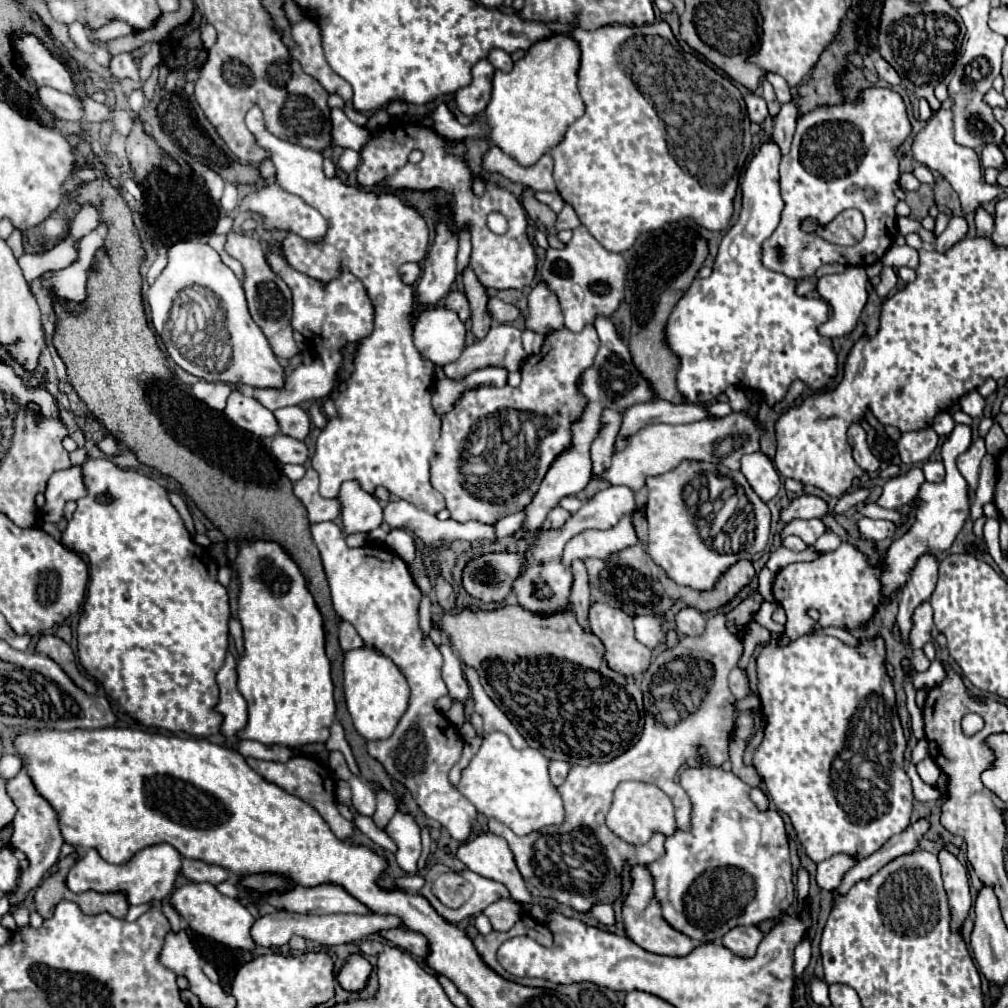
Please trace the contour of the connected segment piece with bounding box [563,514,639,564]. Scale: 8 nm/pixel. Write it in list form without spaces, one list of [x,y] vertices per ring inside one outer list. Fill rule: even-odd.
[[[625,514],[613,528],[609,530],[585,530],[571,538],[563,552],[563,562],[571,564],[573,560],[583,558],[603,558],[609,560],[611,554],[635,546],[637,534],[633,528],[633,514]]]

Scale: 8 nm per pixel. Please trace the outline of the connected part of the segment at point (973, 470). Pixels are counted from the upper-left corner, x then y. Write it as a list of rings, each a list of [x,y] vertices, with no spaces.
[[[977,438],[973,442],[973,446],[957,458],[957,468],[965,476],[965,480],[969,482],[969,494],[971,496],[975,494],[975,486],[977,486],[977,480],[979,480],[979,462],[985,456],[985,452],[987,450],[985,450],[985,444],[983,444],[983,438]]]

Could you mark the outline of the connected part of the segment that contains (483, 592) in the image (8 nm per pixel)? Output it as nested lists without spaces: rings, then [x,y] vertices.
[[[483,554],[471,560],[463,570],[463,586],[487,604],[501,602],[511,590],[513,580],[523,572],[523,554]]]

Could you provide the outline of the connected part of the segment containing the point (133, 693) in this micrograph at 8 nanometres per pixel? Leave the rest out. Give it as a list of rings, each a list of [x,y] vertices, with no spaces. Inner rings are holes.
[[[87,456],[83,466],[83,482],[87,486],[87,496],[77,500],[77,508],[73,518],[69,520],[65,532],[63,532],[63,546],[69,550],[75,550],[77,554],[83,554],[89,558],[89,590],[87,590],[87,600],[83,606],[83,616],[79,620],[77,628],[77,640],[79,640],[79,660],[83,668],[89,672],[89,676],[97,678],[105,692],[119,704],[123,712],[133,716],[145,726],[155,726],[155,728],[165,728],[173,734],[191,734],[191,736],[211,736],[217,734],[223,722],[223,716],[215,712],[215,702],[219,702],[219,688],[215,682],[215,674],[225,662],[225,652],[229,646],[229,598],[227,590],[215,580],[215,574],[218,571],[218,565],[211,560],[205,548],[197,546],[194,540],[191,540],[189,532],[185,530],[185,524],[173,504],[167,498],[167,490],[155,482],[153,478],[135,472],[135,470],[121,470],[115,466],[111,460],[105,458],[91,458]]]

